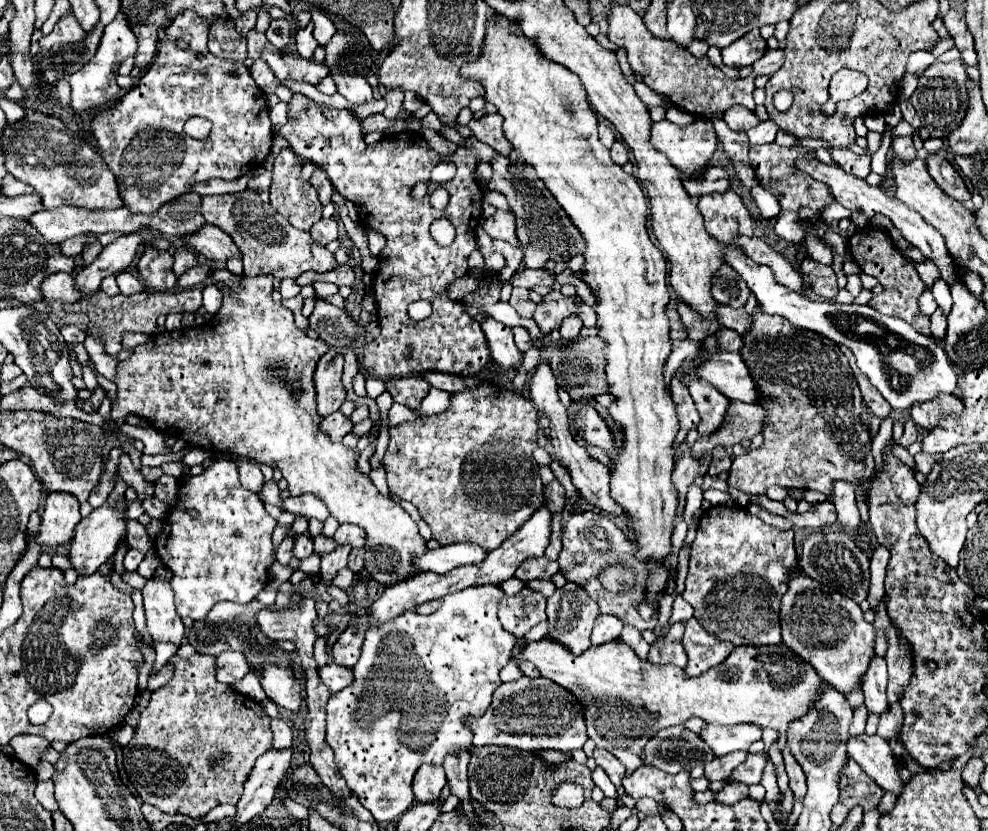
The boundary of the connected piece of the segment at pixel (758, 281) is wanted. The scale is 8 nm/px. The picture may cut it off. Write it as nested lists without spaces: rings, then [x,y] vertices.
[[[724,246],[722,252],[726,254],[726,264],[730,264],[746,280],[764,312],[784,316],[796,324],[796,328],[818,332],[832,342],[850,348],[858,368],[870,378],[870,382],[890,402],[892,408],[908,410],[914,402],[932,400],[940,392],[954,394],[956,374],[948,364],[944,348],[932,338],[916,332],[908,322],[894,316],[884,316],[870,306],[808,300],[806,296],[796,296],[796,292],[788,292],[788,288],[776,284],[776,280],[772,280],[772,272],[768,272],[768,268],[762,264],[748,260],[744,252],[736,252],[736,248]]]

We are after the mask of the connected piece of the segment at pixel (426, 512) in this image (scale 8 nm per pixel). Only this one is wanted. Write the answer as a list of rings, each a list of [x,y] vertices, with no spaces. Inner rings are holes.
[[[486,378],[484,384],[478,386],[468,386],[460,392],[450,392],[450,406],[448,410],[444,410],[442,414],[432,414],[432,416],[420,416],[412,422],[404,422],[398,428],[390,428],[390,444],[384,456],[384,464],[386,464],[386,476],[388,476],[388,488],[390,492],[394,492],[396,496],[400,496],[402,500],[412,502],[422,520],[432,528],[432,538],[436,542],[440,542],[442,546],[446,544],[456,544],[456,542],[474,542],[480,544],[484,550],[492,550],[498,548],[498,544],[502,544],[506,538],[510,538],[520,524],[524,524],[544,502],[542,496],[542,482],[540,482],[540,474],[538,474],[538,464],[532,458],[532,452],[536,450],[536,440],[538,440],[538,430],[540,430],[540,414],[538,410],[532,406],[532,402],[522,396],[516,390],[510,390],[508,386],[504,386],[498,378]]]

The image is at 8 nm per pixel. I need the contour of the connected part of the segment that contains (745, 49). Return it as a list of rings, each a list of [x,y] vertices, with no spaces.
[[[748,32],[748,36],[742,36],[736,40],[736,44],[722,50],[722,58],[726,66],[732,68],[744,68],[752,66],[756,60],[760,60],[766,52],[766,40],[760,36],[760,32]]]

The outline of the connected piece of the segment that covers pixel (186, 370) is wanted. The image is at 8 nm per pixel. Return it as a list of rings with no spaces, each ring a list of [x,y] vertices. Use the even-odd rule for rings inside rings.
[[[242,276],[240,284],[232,284],[232,282],[222,282],[218,284],[218,288],[222,290],[224,294],[224,302],[222,302],[222,308],[216,312],[216,316],[212,318],[212,334],[202,334],[202,336],[184,336],[184,330],[174,330],[174,332],[160,332],[160,334],[152,334],[148,338],[146,344],[140,344],[134,348],[134,352],[130,354],[128,360],[124,362],[118,362],[116,366],[116,378],[114,378],[114,384],[118,386],[118,392],[116,392],[116,402],[112,404],[112,410],[110,410],[110,420],[122,420],[126,418],[128,414],[136,414],[140,418],[146,418],[146,420],[152,420],[150,424],[160,430],[162,434],[166,436],[174,436],[174,438],[180,438],[184,440],[188,446],[192,448],[202,448],[202,450],[216,450],[216,452],[228,452],[228,454],[238,454],[238,456],[244,456],[244,458],[250,458],[258,464],[264,464],[264,466],[270,466],[270,468],[278,468],[282,472],[282,476],[286,478],[288,482],[288,492],[292,496],[300,496],[300,494],[316,494],[326,506],[328,510],[332,512],[334,518],[338,518],[338,522],[350,522],[350,524],[356,524],[360,528],[366,530],[368,534],[368,540],[366,540],[366,570],[368,574],[382,586],[390,586],[390,584],[396,584],[400,580],[406,580],[408,576],[412,576],[412,572],[408,572],[408,564],[412,560],[412,556],[420,556],[420,552],[426,552],[426,542],[424,538],[418,534],[418,526],[416,522],[394,502],[390,500],[388,496],[380,494],[376,490],[376,486],[372,484],[372,480],[362,474],[358,470],[358,452],[354,448],[346,448],[346,446],[338,446],[334,444],[326,432],[322,432],[318,426],[322,422],[318,410],[316,410],[316,388],[314,388],[314,370],[316,370],[316,364],[318,360],[328,352],[328,344],[324,344],[324,340],[312,340],[308,338],[300,328],[296,328],[294,324],[294,314],[292,310],[286,310],[280,302],[274,302],[272,298],[272,276],[254,276],[254,278],[246,278]]]

